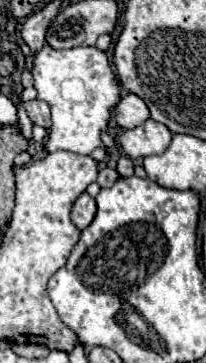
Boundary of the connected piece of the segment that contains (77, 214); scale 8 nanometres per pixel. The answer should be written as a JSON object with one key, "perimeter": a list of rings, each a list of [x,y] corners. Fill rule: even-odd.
{"perimeter":[[[83,192],[83,194],[75,200],[73,210],[71,210],[71,220],[73,220],[73,224],[75,224],[77,228],[81,228],[81,230],[87,228],[87,226],[93,222],[95,210],[97,210],[95,200],[93,200],[87,192]]]}

